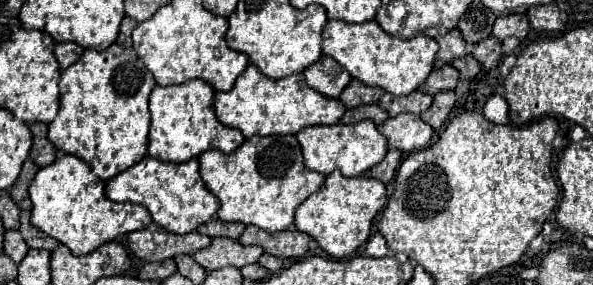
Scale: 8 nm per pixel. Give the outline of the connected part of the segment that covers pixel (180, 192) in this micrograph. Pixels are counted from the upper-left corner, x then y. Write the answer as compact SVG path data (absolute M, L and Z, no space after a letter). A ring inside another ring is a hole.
M144 156L138 164L108 180L104 192L112 202L134 202L146 206L152 220L172 234L194 232L200 224L210 222L216 216L220 204L200 178L198 158L180 164L164 164L152 156Z

